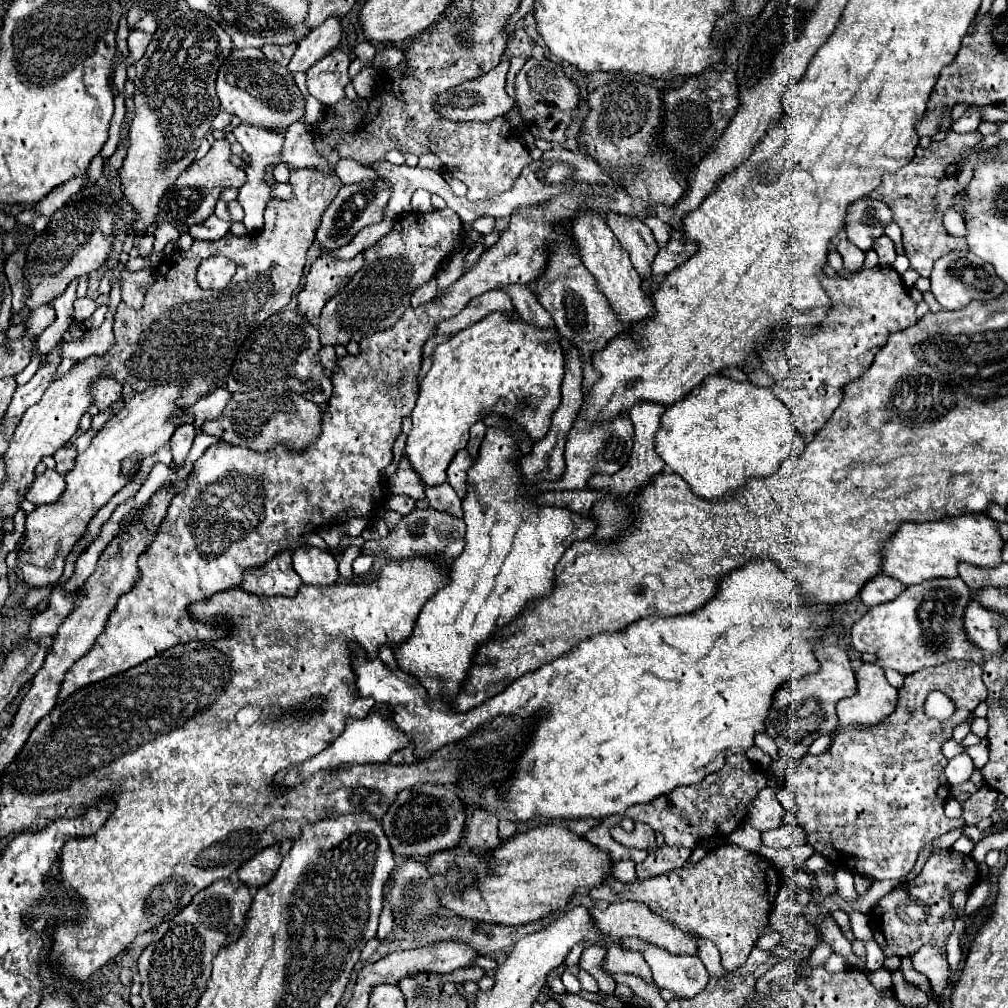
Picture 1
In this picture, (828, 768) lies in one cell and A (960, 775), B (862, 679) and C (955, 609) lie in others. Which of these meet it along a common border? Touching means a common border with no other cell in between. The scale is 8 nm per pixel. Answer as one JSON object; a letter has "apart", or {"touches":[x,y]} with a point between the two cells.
{"A":{"touches":[945,775]},"B":{"touches":[877,723]},"C":{"touches":[944,662]}}

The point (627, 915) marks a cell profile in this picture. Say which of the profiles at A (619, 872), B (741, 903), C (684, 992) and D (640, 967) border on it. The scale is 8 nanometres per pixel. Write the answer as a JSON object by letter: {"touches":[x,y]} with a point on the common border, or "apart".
{"A":"apart","B":{"touches":[655,913]},"C":{"touches":[658,947]},"D":{"touches":[613,944]}}

